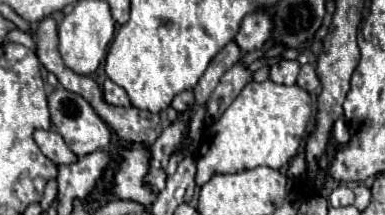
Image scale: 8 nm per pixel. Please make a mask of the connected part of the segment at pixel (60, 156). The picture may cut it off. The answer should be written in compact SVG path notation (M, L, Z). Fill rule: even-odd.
M35 131L35 141L41 149L41 153L51 159L55 165L71 165L77 161L75 153L71 153L71 149L67 147L67 143L63 141L63 137L57 131Z

